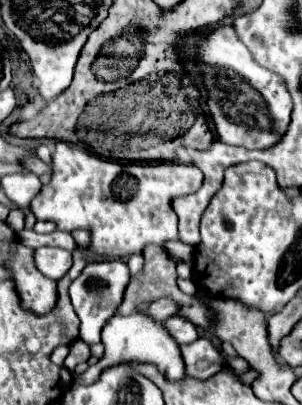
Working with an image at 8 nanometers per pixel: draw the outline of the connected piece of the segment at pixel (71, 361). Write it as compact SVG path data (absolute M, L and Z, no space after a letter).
M76 338L76 340L70 344L70 354L68 354L64 366L72 372L78 362L84 362L84 360L88 360L88 358L90 358L90 346L88 346L86 342L80 342L80 338Z

